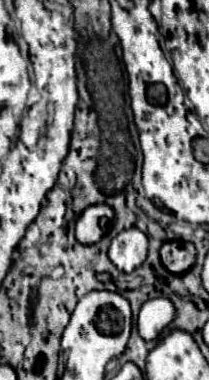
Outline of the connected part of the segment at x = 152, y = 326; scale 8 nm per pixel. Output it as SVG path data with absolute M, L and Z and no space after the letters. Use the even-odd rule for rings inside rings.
M164 297L148 300L138 314L137 328L139 335L146 341L156 339L165 327L176 318L176 308Z

